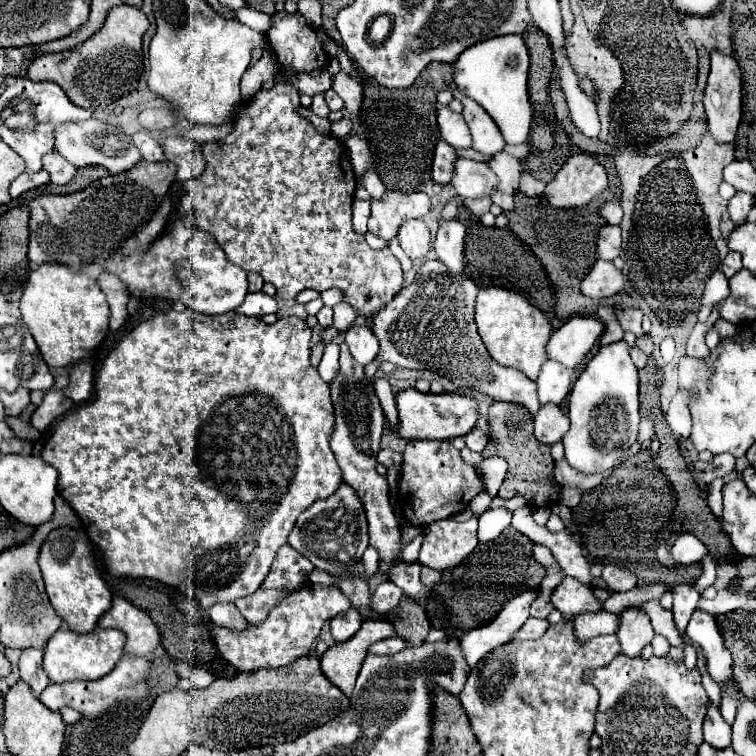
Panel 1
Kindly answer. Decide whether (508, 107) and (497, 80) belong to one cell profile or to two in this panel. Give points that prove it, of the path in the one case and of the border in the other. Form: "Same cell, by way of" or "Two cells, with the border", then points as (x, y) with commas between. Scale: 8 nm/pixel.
Same cell, by way of (501, 94)

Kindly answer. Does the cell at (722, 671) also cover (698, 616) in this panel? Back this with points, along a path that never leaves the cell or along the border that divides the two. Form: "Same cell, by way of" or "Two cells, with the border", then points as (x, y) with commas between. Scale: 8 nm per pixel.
Same cell, by way of (707, 619)

